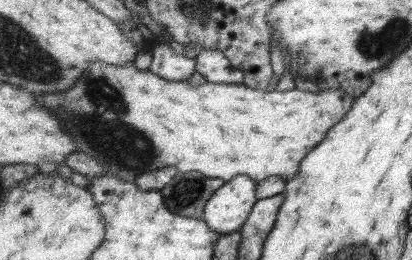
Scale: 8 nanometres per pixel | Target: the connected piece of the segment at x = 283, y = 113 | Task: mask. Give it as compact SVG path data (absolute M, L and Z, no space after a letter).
M99 60L89 64L89 68L83 72L83 77L77 78L75 85L69 91L63 91L63 93L37 93L35 97L37 97L37 101L49 113L53 113L55 117L59 117L64 133L68 134L74 140L76 151L91 155L91 157L97 159L105 167L105 170L111 176L117 176L126 182L133 182L135 177L141 176L149 171L163 169L163 167L177 167L181 173L185 173L185 171L199 171L205 177L222 179L224 182L233 180L235 175L249 175L249 177L255 177L255 181L263 181L265 177L271 177L271 175L281 175L282 178L293 179L297 175L297 169L299 169L301 159L317 143L321 143L323 139L326 139L325 135L329 135L331 127L334 127L339 121L343 120L346 112L351 111L351 104L355 101L355 98L347 95L343 89L324 89L319 92L308 92L307 90L295 88L293 90L275 90L273 93L267 93L267 90L253 89L251 86L246 86L245 84L207 82L203 85L193 86L187 80L171 81L167 80L167 78L162 78L159 74L155 74L149 69L139 70L133 62L129 62L129 64L123 66L117 66L109 65Z

